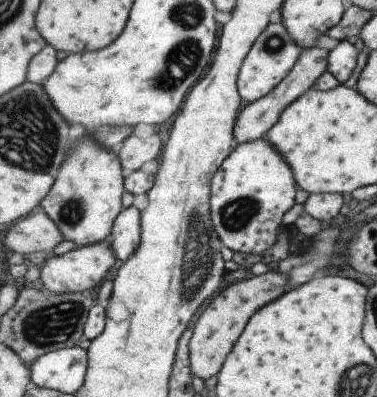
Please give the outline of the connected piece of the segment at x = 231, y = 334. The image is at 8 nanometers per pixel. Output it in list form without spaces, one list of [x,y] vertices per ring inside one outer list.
[[[279,270],[229,283],[226,291],[220,293],[209,308],[202,312],[201,320],[194,328],[190,348],[191,372],[202,381],[212,376],[218,377],[226,358],[233,352],[238,340],[241,340],[253,316],[290,290],[292,285],[289,284],[288,276]]]

